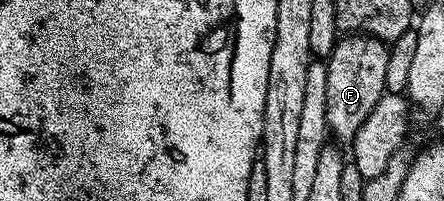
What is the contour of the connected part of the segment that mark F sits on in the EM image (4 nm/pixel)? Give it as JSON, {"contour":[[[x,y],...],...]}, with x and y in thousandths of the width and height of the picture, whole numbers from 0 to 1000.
{"contour":[[[786,169],[761,194],[759,219],[750,234],[750,264],[739,279],[732,318],[736,348],[736,607],[752,701],[791,706],[800,687],[809,627],[818,627],[818,607],[827,607],[827,567],[836,567],[836,547],[845,547],[845,507],[854,507],[854,488],[869,473],[874,284],[876,239],[869,204],[847,199],[840,179]]]}

